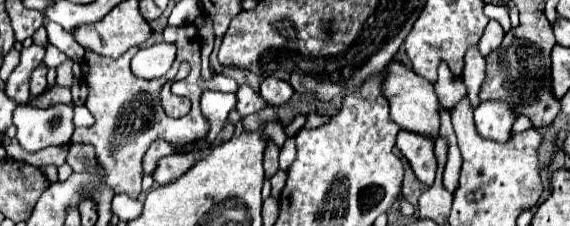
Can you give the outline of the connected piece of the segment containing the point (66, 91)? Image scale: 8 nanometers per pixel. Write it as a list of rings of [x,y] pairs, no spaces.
[[[52,87],[52,91],[46,91],[42,93],[38,99],[34,99],[36,105],[42,105],[42,107],[48,107],[50,103],[72,103],[72,95],[70,95],[70,87]]]

